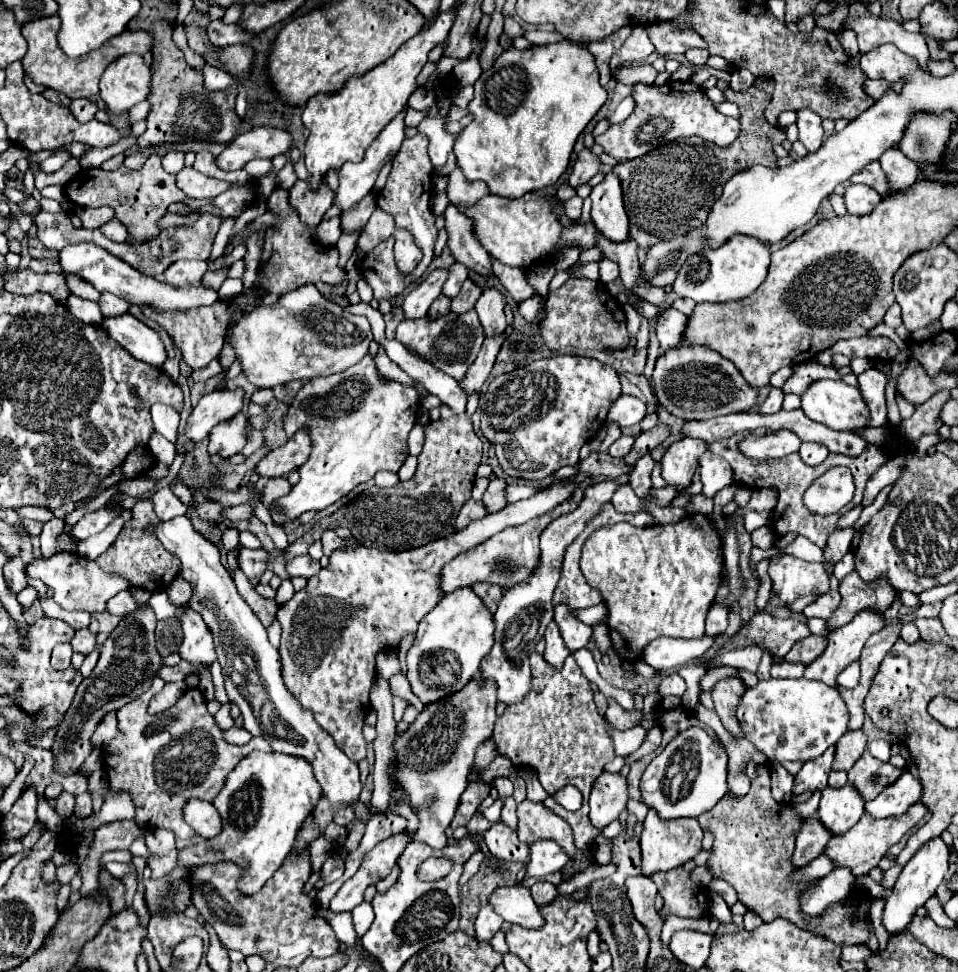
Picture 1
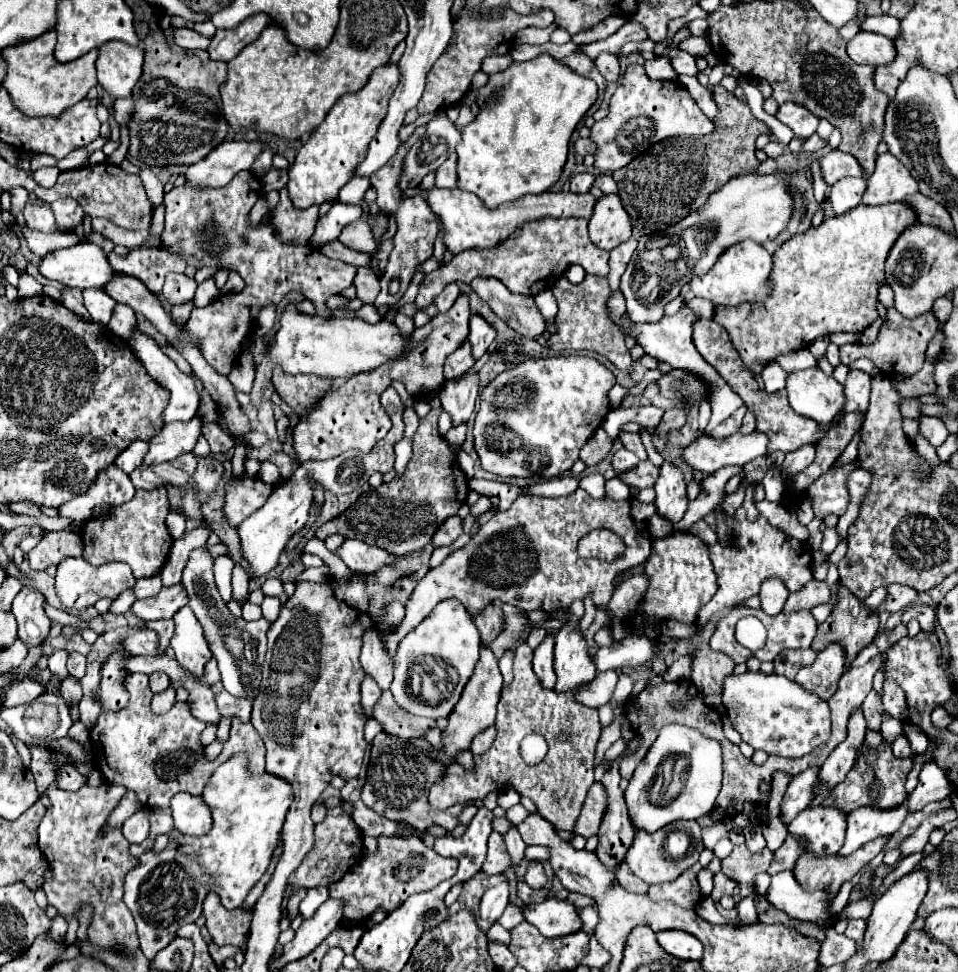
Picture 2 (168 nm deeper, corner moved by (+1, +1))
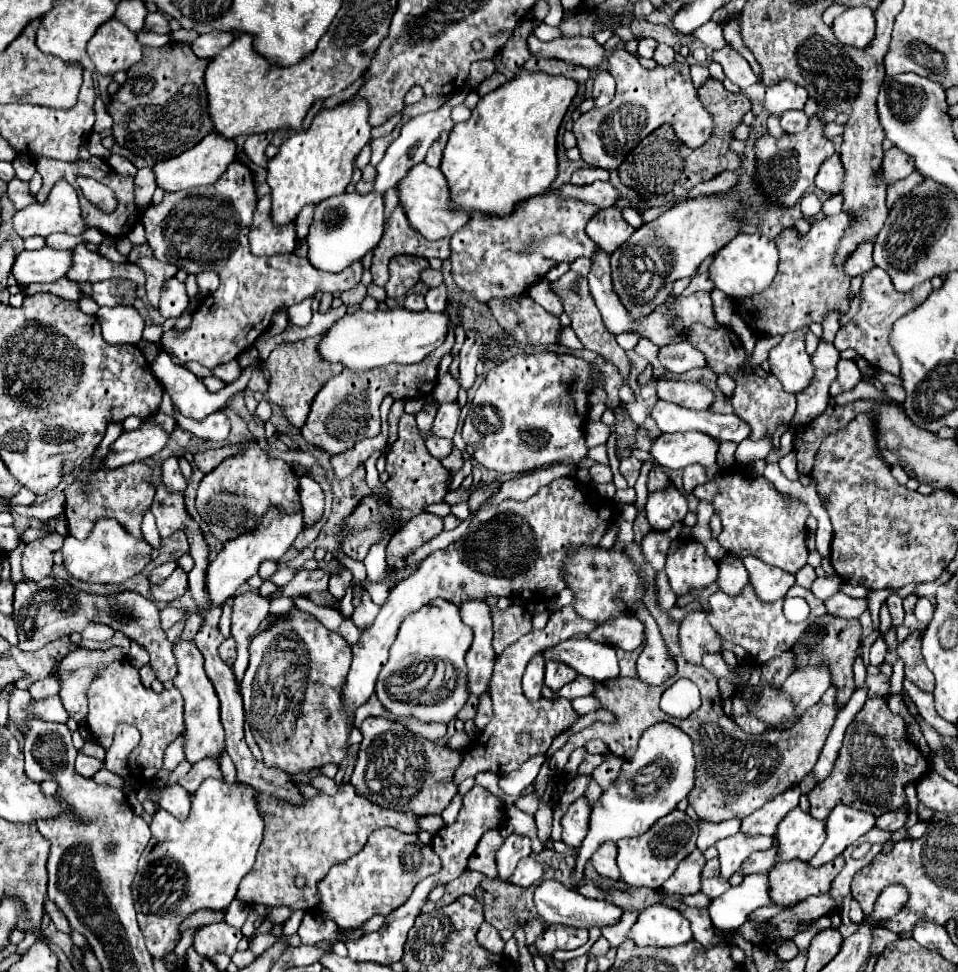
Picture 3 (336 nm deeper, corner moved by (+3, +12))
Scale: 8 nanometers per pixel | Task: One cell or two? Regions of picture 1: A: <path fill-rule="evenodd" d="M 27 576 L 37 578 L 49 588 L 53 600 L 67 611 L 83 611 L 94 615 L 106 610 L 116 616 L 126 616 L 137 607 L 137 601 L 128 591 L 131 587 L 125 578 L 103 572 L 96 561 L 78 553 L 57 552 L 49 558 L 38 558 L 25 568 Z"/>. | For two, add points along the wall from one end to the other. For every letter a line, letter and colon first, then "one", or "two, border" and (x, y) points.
A: two, border (127, 589), (116, 593), (106, 603), (107, 608)

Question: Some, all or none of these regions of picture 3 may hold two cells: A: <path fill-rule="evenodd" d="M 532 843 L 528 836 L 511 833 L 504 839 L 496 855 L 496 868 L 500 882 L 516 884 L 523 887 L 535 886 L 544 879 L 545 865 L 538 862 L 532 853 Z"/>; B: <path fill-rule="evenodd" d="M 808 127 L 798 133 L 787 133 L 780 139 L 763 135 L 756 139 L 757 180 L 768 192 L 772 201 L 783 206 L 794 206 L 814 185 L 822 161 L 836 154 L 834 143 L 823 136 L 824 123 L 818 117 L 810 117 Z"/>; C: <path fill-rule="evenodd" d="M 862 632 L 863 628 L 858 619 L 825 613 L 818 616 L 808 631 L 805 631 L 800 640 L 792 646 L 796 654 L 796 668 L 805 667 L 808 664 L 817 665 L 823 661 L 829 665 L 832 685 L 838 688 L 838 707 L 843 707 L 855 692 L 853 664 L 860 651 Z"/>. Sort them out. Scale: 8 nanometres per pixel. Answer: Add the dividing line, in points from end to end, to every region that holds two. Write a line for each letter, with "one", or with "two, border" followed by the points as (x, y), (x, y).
A: two, border (529, 856), (524, 856), (516, 864), (506, 880), (507, 882)
B: one
C: one

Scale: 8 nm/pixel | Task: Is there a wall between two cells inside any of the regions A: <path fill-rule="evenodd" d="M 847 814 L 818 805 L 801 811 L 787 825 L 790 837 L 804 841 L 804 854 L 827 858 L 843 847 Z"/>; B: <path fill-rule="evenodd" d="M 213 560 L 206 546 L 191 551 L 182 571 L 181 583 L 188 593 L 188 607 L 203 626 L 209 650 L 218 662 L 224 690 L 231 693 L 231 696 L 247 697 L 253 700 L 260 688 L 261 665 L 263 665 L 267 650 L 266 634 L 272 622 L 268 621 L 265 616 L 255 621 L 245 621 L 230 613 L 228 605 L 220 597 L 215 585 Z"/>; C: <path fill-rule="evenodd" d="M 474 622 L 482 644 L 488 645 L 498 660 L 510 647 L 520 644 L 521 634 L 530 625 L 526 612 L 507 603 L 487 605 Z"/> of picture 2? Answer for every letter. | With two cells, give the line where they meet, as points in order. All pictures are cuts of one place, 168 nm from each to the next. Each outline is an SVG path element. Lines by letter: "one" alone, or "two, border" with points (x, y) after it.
A: one
B: one
C: two, border (500, 606), (503, 613), (503, 626), (489, 645)

